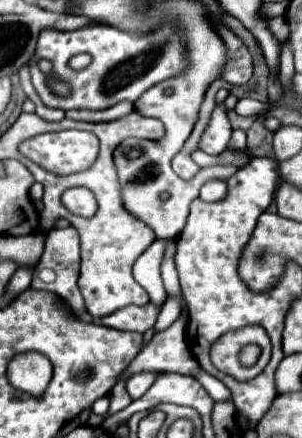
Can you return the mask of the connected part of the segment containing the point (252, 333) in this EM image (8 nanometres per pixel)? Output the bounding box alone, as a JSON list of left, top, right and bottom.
[210,326,272,382]

